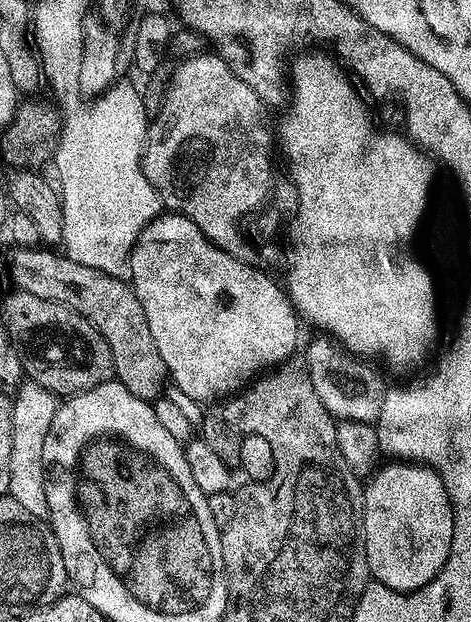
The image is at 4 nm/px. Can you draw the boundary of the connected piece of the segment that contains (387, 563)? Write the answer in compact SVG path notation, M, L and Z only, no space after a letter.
M405 462L380 467L366 481L363 490L363 545L372 577L387 587L388 593L415 592L423 588L445 566L453 542L453 506L441 478L432 468Z

